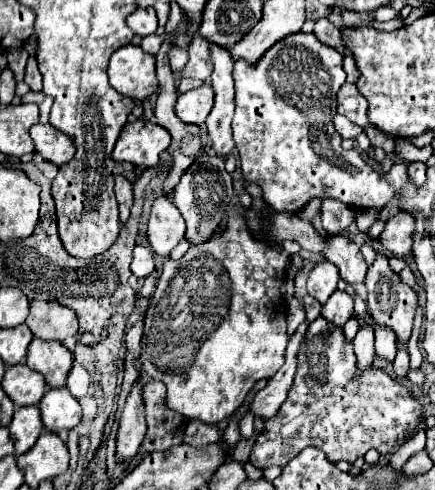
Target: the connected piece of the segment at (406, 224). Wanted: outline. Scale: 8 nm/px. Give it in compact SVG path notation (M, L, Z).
M396 213L394 217L386 221L386 229L382 231L380 239L390 253L402 257L410 253L412 249L412 229L414 227L416 223L412 221L410 213Z

